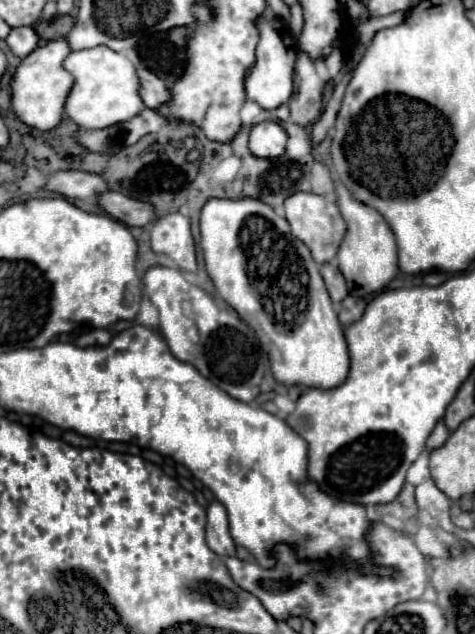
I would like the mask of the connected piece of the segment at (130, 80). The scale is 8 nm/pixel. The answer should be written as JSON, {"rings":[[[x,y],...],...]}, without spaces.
{"rings":[[[107,46],[71,52],[65,60],[65,68],[75,76],[73,94],[65,102],[65,114],[83,130],[101,130],[121,122],[127,122],[143,112],[143,98],[139,94],[137,64],[125,54]]]}

